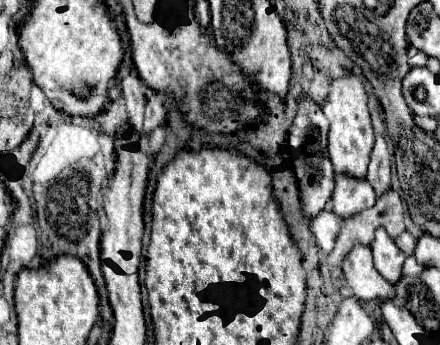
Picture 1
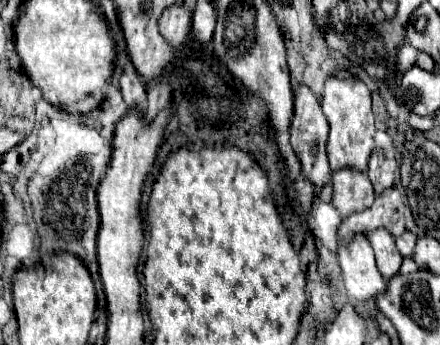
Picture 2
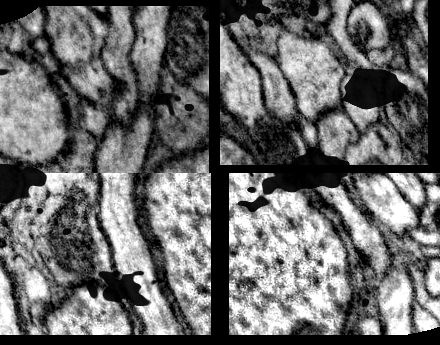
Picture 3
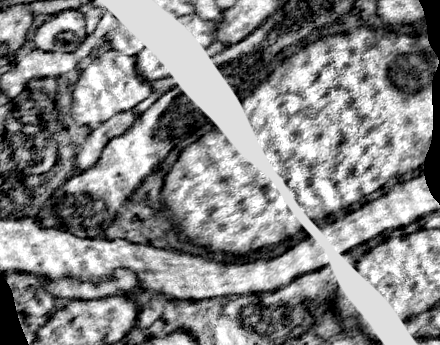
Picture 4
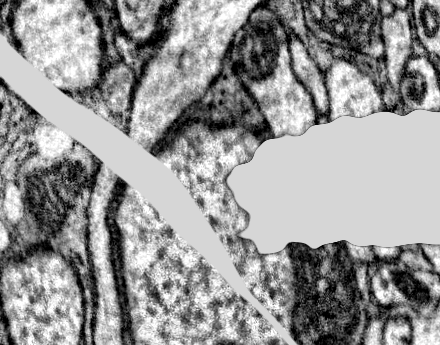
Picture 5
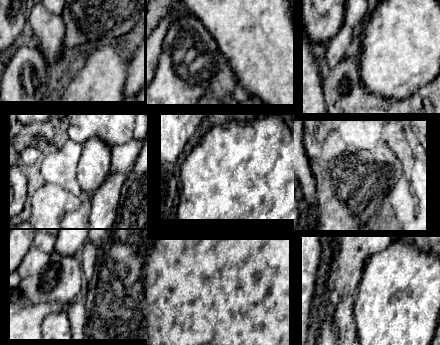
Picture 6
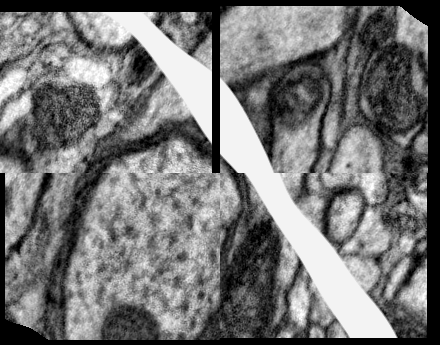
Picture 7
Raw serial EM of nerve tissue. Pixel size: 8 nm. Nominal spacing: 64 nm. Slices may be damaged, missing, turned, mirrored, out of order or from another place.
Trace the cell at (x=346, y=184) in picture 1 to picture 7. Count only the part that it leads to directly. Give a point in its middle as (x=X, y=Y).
(x=345, y=210)

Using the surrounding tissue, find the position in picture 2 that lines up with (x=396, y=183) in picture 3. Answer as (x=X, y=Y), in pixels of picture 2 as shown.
(x=372, y=244)

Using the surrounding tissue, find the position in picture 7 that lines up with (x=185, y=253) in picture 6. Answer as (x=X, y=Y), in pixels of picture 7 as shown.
(x=210, y=245)

